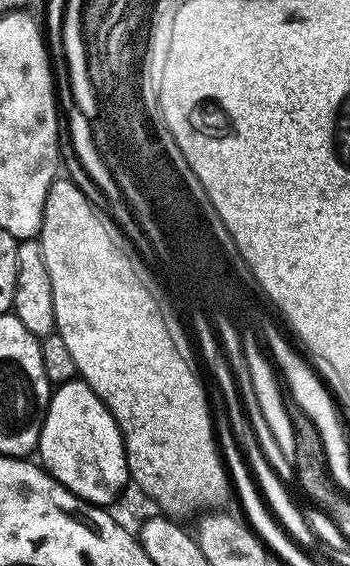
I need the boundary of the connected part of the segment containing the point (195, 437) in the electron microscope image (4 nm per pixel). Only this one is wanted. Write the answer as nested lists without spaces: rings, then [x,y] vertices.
[[[56,178],[48,190],[48,198],[44,202],[44,218],[42,219],[42,230],[40,233],[40,243],[44,254],[44,266],[48,268],[48,278],[52,282],[52,306],[54,307],[54,326],[56,335],[64,338],[64,343],[68,345],[68,350],[72,353],[72,359],[78,367],[78,376],[85,380],[91,390],[106,404],[106,408],[112,414],[112,418],[118,423],[118,428],[122,431],[122,441],[126,451],[126,461],[130,471],[131,481],[146,496],[151,496],[154,500],[166,504],[169,500],[178,500],[183,496],[186,500],[206,500],[209,496],[231,495],[232,481],[226,471],[226,466],[222,458],[222,453],[218,447],[216,433],[214,430],[214,417],[212,407],[206,401],[206,392],[202,389],[202,384],[198,372],[186,372],[186,364],[178,360],[178,352],[170,348],[170,336],[166,336],[166,328],[162,328],[162,320],[158,320],[158,311],[154,309],[154,304],[150,304],[147,292],[142,292],[142,287],[134,284],[132,270],[126,268],[124,254],[118,253],[114,240],[110,232],[106,229],[107,221],[98,217],[98,212],[91,201],[84,198],[84,194],[69,178]]]

